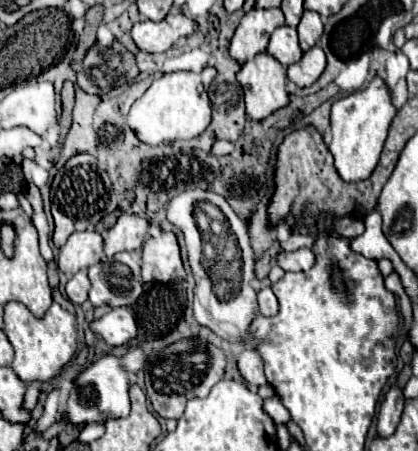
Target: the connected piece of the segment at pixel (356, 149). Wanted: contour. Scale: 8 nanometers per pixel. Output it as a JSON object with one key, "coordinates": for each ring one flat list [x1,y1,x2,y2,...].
{"coordinates":[[373,78,367,88,337,100,331,108,331,144,335,168,343,180,365,180,377,166,389,124,397,108,391,102,391,92,381,78]]}

